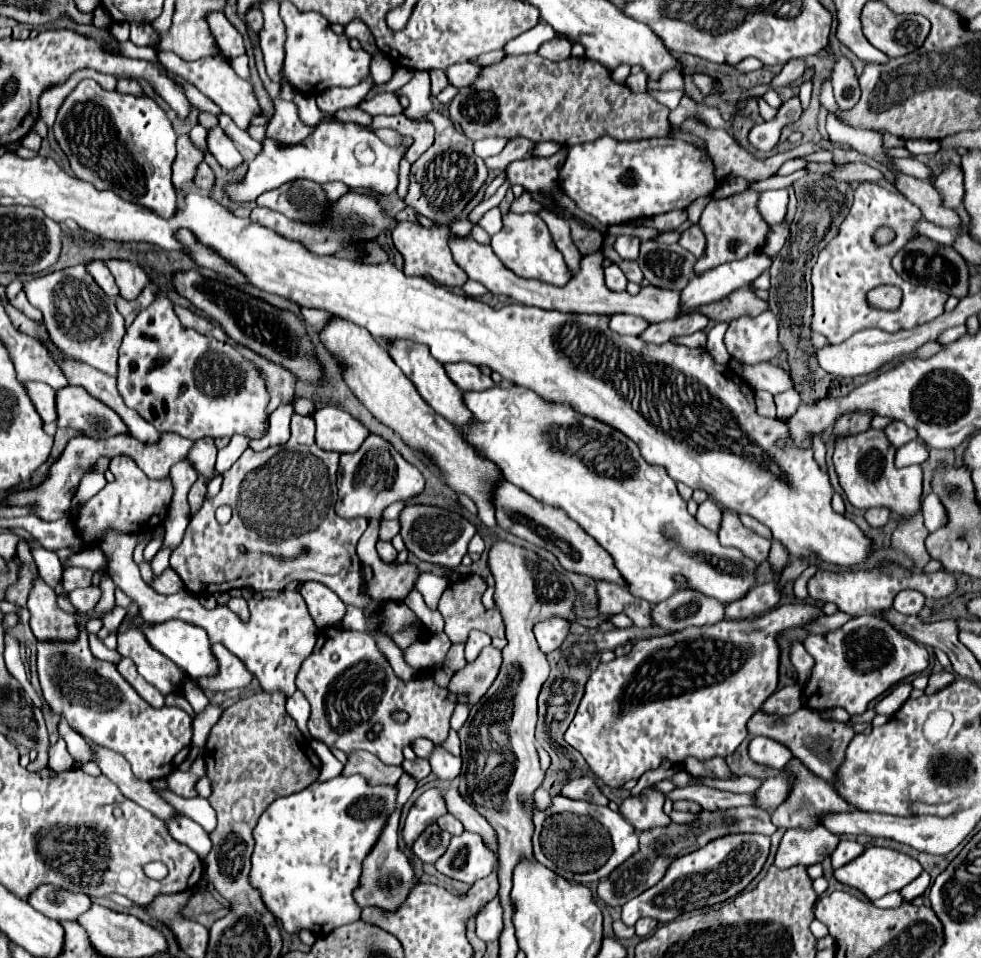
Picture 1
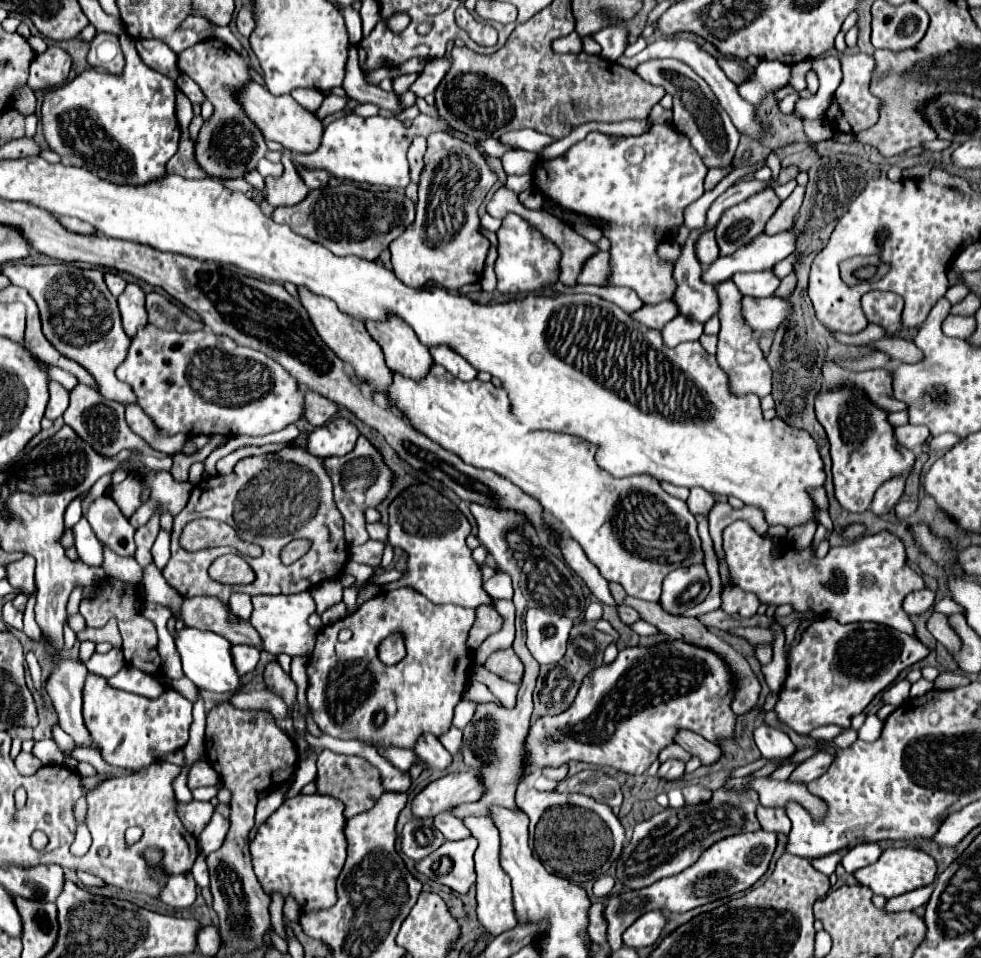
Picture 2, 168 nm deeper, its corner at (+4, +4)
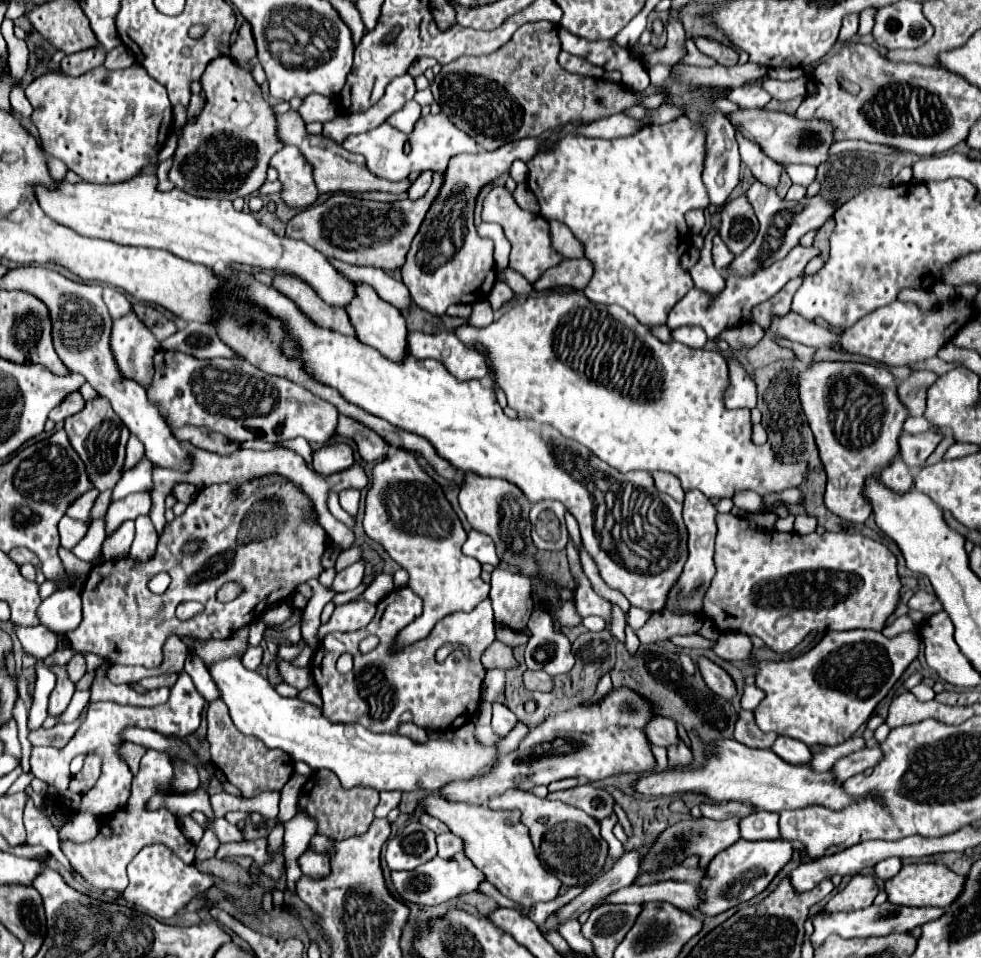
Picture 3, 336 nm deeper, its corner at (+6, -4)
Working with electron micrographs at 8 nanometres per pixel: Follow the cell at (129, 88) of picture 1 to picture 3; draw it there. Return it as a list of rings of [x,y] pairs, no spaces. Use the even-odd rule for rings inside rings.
[[[119,45],[119,47],[115,47],[115,49],[111,49],[111,51],[107,53],[103,67],[105,67],[105,69],[111,69],[111,71],[113,71],[113,69],[125,69],[125,67],[129,67],[133,61],[135,61],[135,59],[133,59],[133,53],[131,53],[125,45]]]

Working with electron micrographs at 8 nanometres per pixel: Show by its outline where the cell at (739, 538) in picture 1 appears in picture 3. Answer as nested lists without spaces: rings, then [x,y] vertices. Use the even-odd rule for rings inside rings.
[[[733,513],[717,515],[715,541],[717,575],[705,595],[703,617],[709,617],[717,627],[757,635],[773,651],[789,651],[799,645],[809,631],[851,631],[875,629],[883,631],[887,619],[895,613],[901,599],[901,581],[895,555],[883,545],[865,535],[851,533],[779,533],[779,531],[749,531],[747,525]]]

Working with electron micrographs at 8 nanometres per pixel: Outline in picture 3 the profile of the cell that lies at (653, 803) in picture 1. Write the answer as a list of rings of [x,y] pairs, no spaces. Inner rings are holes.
[[[681,741],[677,747],[669,747],[667,749],[669,753],[669,765],[671,769],[677,769],[677,767],[691,767],[693,765],[693,753],[691,749]]]

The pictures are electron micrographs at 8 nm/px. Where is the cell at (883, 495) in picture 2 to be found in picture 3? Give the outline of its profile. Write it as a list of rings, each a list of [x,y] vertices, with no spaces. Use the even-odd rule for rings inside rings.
[[[897,457],[887,469],[881,471],[881,483],[893,493],[907,493],[911,489],[913,477],[911,471],[905,467],[905,463]]]

